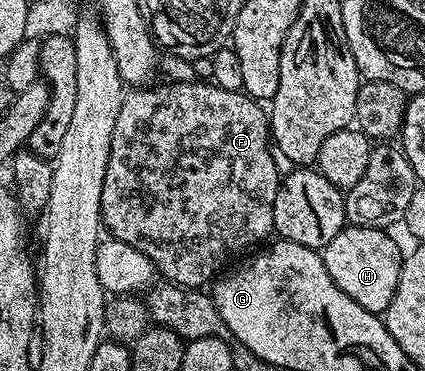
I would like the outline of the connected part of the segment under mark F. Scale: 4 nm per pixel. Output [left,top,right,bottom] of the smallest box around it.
[101,80,282,288]

